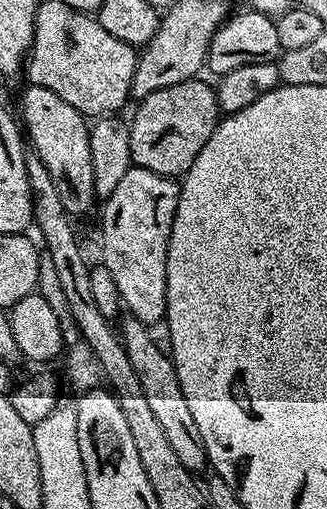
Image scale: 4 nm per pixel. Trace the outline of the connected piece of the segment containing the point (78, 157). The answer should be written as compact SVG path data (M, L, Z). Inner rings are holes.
M27 86L23 92L21 124L30 147L39 155L41 162L45 162L45 170L49 170L49 178L53 178L53 186L57 186L57 194L61 194L61 202L68 213L89 211L97 197L93 182L93 158L89 154L91 133L83 113L69 106L65 98L53 94L53 90Z

